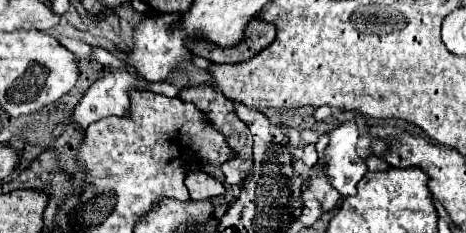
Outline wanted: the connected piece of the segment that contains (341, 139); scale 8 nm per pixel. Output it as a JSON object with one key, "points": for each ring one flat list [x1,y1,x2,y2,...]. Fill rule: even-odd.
{"points":[[347,121,337,129,329,131,329,145,323,151,323,157,317,163,323,165,323,175,329,185,339,191,341,197,357,193,357,183,365,177,367,165,355,153,355,141,359,131,355,121]]}

